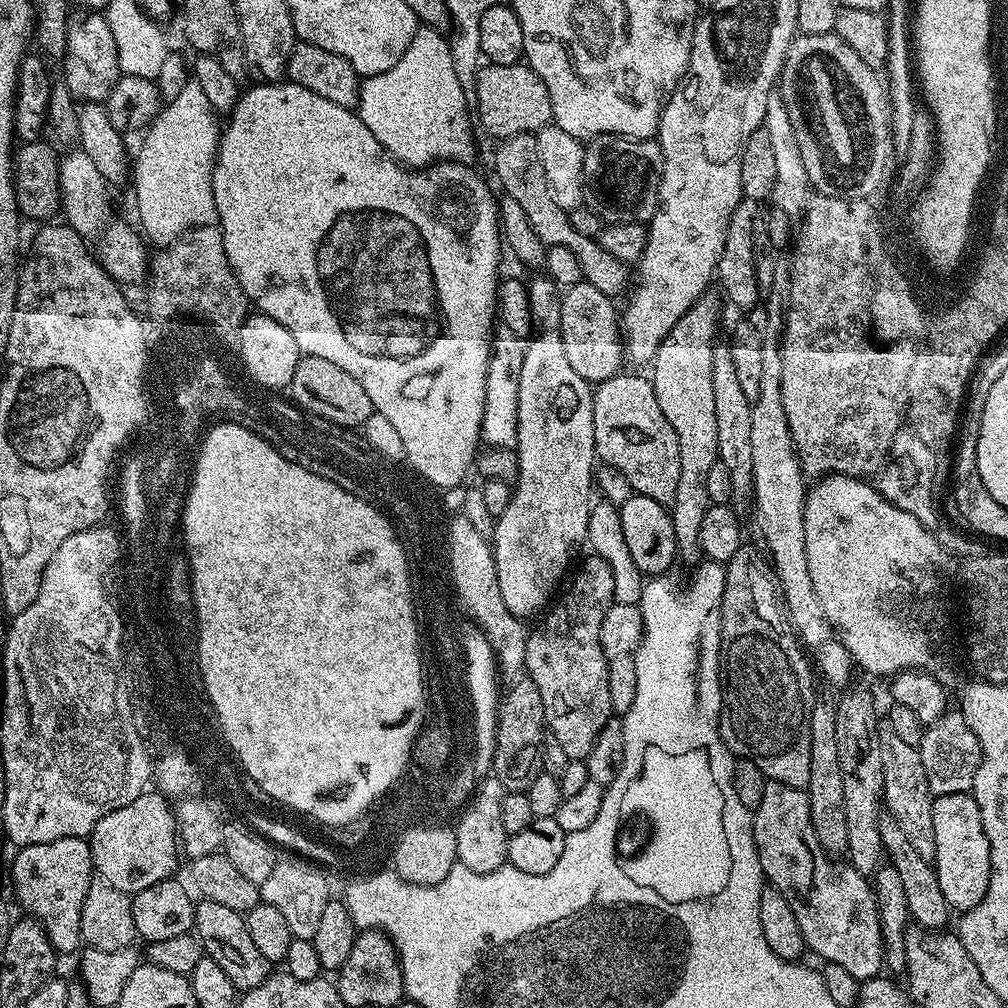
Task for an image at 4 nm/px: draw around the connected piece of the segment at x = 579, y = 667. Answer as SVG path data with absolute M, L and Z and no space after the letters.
M588 554L578 564L575 565L576 573L574 568L566 583L559 589L558 595L551 601L550 607L539 617L540 625L529 631L524 659L527 679L532 680L542 693L542 710L547 731L558 738L558 746L566 750L569 760L584 760L588 757L602 726L606 726L613 715L608 681L609 657L604 655L600 635L602 618L606 618L606 610L614 603L614 574L610 574L610 566L606 566L604 559L595 554Z

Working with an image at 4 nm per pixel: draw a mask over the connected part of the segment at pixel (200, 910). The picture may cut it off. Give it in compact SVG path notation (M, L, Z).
M201 899L196 905L194 935L200 941L203 955L214 958L214 962L222 966L222 971L230 978L230 982L234 982L237 993L243 994L251 988L262 986L262 982L273 975L274 965L258 951L256 944L250 939L243 915L230 910L230 906Z

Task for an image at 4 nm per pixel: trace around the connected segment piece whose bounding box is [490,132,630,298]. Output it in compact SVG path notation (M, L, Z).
M527 132L503 137L495 145L490 164L491 167L496 167L496 176L500 179L501 186L504 187L503 195L515 198L518 206L522 206L530 226L534 226L534 234L538 234L538 238L547 247L566 246L578 260L583 279L590 286L598 286L598 290L602 290L602 294L613 298L619 297L619 292L623 293L629 287L629 265L614 258L614 254L602 250L599 239L574 230L571 215L565 212L562 206L558 206L558 202L554 202L554 194L546 182L546 174L540 165L538 142L533 133Z

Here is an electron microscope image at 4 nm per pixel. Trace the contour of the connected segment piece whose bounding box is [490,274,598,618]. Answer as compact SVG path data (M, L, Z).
M540 275L537 280L527 281L530 310L538 331L524 345L522 366L516 379L514 451L518 458L518 474L510 506L506 506L506 514L496 517L496 529L490 541L496 559L502 602L506 602L506 610L510 610L510 614L521 618L535 617L549 607L573 563L572 551L587 541L588 516L594 503L594 469L598 464L594 446L594 388L572 369L566 358L560 337L558 288L547 275Z

